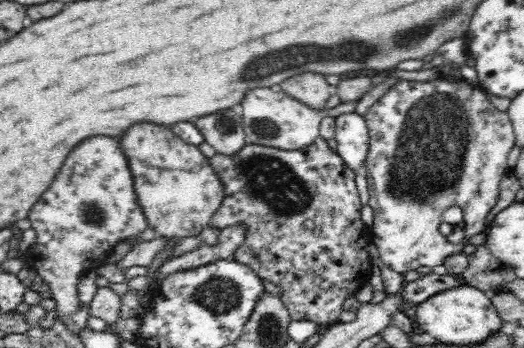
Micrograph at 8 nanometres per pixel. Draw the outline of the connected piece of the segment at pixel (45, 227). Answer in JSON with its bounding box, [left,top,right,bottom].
[26,136,148,319]

